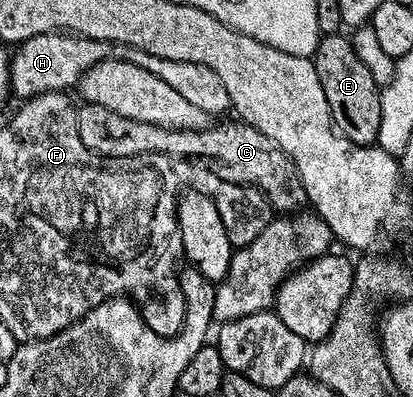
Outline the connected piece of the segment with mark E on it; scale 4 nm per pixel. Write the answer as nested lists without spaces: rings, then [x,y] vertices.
[[[344,34],[321,35],[314,63],[318,70],[318,82],[322,82],[322,90],[326,90],[326,102],[330,106],[330,114],[332,121],[336,123],[336,129],[346,138],[350,138],[350,142],[375,145],[382,112],[381,85],[374,82],[370,70],[366,70],[365,64],[362,63],[362,58],[354,54],[351,39]]]

